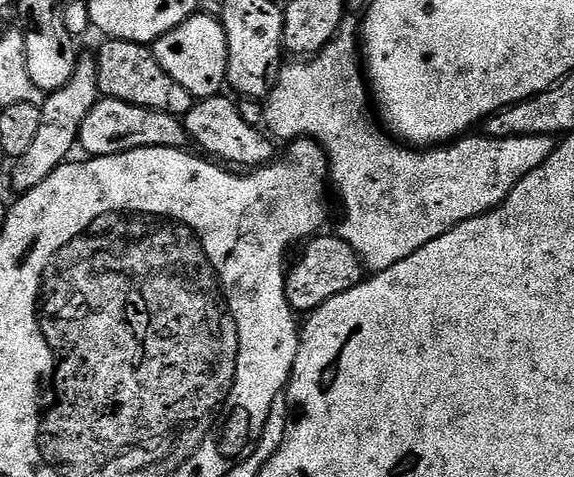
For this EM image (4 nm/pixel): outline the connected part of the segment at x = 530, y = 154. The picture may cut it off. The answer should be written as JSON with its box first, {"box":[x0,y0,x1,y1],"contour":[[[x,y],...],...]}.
{"box":[264,16,555,272],"contour":[[[347,16],[343,19],[337,31],[329,39],[329,43],[318,54],[306,57],[304,60],[289,61],[286,61],[278,69],[277,81],[273,84],[273,90],[269,93],[269,97],[264,99],[264,129],[274,139],[314,138],[317,141],[316,145],[324,150],[326,158],[329,159],[329,173],[332,185],[334,182],[341,189],[341,206],[345,209],[345,215],[341,218],[339,237],[347,244],[351,244],[351,248],[355,248],[355,252],[361,257],[361,265],[369,272],[391,268],[395,264],[399,264],[399,260],[403,260],[407,256],[411,256],[419,248],[431,244],[431,240],[443,236],[451,228],[455,228],[472,218],[478,218],[481,214],[487,213],[488,210],[494,210],[513,191],[515,184],[519,180],[523,180],[523,176],[527,176],[535,168],[539,168],[552,156],[555,149],[554,139],[547,134],[514,134],[511,138],[490,138],[488,136],[473,138],[474,136],[461,136],[448,144],[442,144],[436,148],[414,148],[408,144],[402,144],[398,139],[386,133],[384,129],[378,128],[371,117],[371,94],[367,89],[367,78],[363,73],[363,62],[359,57],[359,22],[358,19],[356,22],[353,16]]]}

